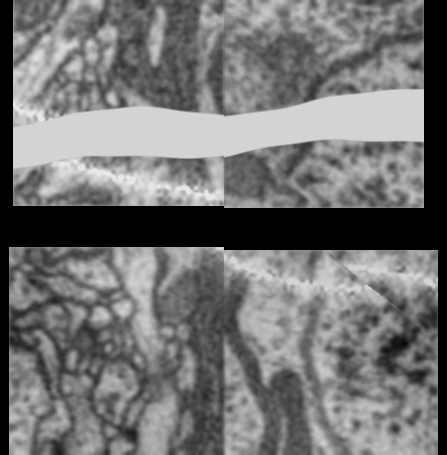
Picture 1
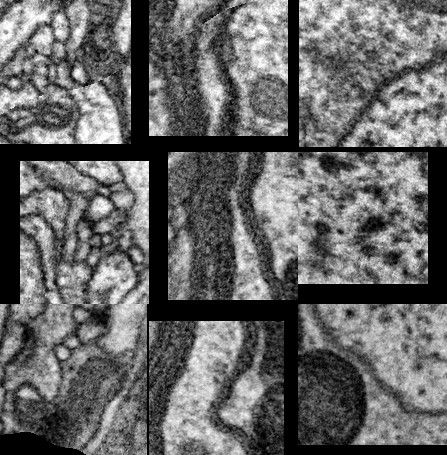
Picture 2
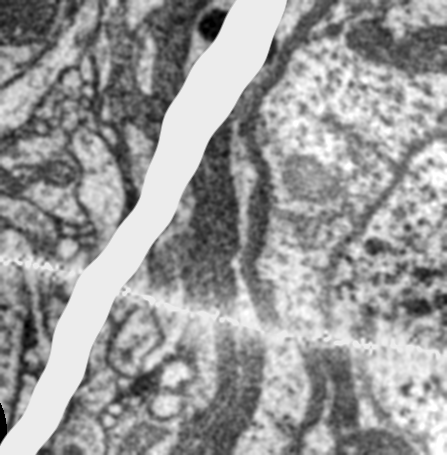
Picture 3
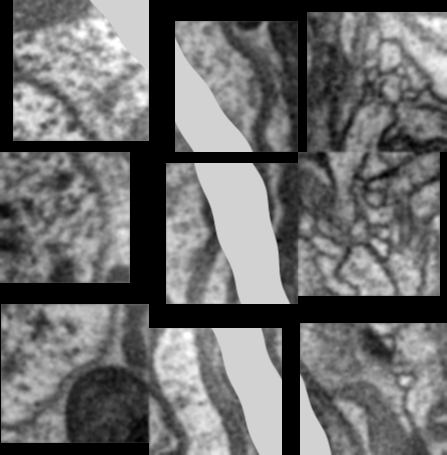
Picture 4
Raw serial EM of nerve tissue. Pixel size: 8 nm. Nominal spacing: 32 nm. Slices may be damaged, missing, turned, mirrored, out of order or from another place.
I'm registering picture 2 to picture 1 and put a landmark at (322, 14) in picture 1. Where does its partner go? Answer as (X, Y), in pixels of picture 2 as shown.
(392, 20)

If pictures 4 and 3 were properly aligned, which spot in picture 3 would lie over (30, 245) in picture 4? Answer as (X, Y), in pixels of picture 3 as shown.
(395, 308)

